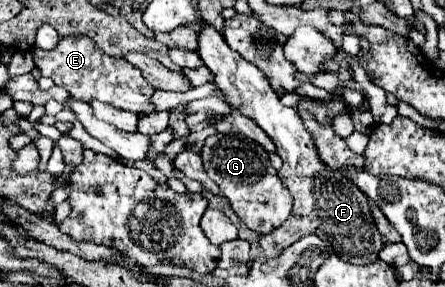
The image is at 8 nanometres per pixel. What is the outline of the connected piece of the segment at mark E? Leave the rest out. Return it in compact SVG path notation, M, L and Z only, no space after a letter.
M63 38L53 50L33 48L31 52L35 66L41 76L51 78L57 86L63 86L75 100L101 100L113 104L115 108L129 110L135 114L151 114L151 96L155 88L147 84L139 68L133 68L125 58L105 56L89 38Z

